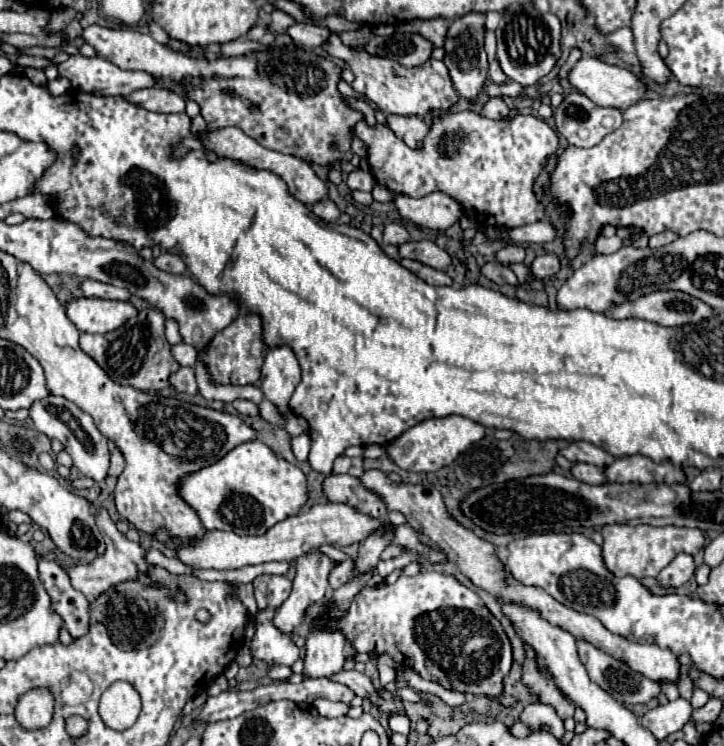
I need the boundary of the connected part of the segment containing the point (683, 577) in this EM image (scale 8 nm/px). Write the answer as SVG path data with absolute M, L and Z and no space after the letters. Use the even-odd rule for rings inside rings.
M678 554L660 574L658 574L658 582L662 586L682 586L686 584L692 576L694 576L694 560L690 554Z

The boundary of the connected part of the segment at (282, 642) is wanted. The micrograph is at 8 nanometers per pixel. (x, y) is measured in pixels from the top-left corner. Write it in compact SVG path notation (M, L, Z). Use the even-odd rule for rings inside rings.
M258 610L254 622L254 638L246 642L252 656L266 662L268 666L286 664L292 666L298 660L298 646L290 638L278 630L272 622L276 610Z

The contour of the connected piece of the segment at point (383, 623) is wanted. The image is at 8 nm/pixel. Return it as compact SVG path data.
M420 572L416 576L400 576L394 584L382 584L376 588L364 586L360 594L352 600L348 614L344 618L324 618L324 610L328 610L326 602L316 602L308 608L306 620L316 622L316 626L324 626L328 630L340 630L356 652L366 654L388 654L400 664L414 670L422 678L432 678L440 686L464 694L484 694L484 696L500 696L502 680L508 676L512 666L512 646L502 630L500 622L490 614L480 596L460 584L454 576L444 572Z

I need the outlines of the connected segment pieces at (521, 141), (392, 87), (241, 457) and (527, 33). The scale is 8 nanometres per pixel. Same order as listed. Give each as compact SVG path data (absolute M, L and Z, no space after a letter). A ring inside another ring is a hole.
M472 110L464 112L446 112L432 120L430 132L426 134L424 142L420 148L408 148L400 138L392 134L392 130L384 124L368 126L366 120L362 118L356 122L352 128L354 136L360 138L366 144L366 160L370 166L372 176L376 178L378 184L386 186L390 192L396 194L406 194L410 198L422 198L432 192L444 192L450 198L456 198L460 202L464 216L474 220L482 226L504 226L504 228L516 228L516 226L526 226L532 222L538 222L544 218L544 204L536 198L532 186L542 172L546 158L554 154L560 148L556 132L538 116L530 114L516 114L514 118L504 118L504 120L490 120L484 118ZM456 132L460 138L458 154L454 158L442 156L438 152L438 140L444 138L444 134Z
M332 34L326 44L324 50L330 56L342 58L344 62L350 64L352 72L354 72L354 82L350 84L358 94L362 94L364 98L368 98L370 102L374 102L382 112L386 114L400 114L400 116L426 116L428 110L448 110L452 104L456 104L458 96L454 92L450 74L444 66L442 60L428 60L420 66L414 68L404 68L394 60L388 58L380 58L380 56L370 56L364 50L362 52L354 52L350 48L346 48L338 34Z
M250 440L232 448L224 458L220 458L220 462L214 462L204 470L196 470L196 474L186 474L180 480L180 496L192 510L196 510L206 530L232 530L236 534L264 534L276 522L296 514L304 506L308 498L308 490L306 490L306 476L300 468L278 458L266 444L258 440Z
M532 4L524 6L510 6L498 24L496 42L498 42L498 62L502 72L522 84L524 88L536 84L542 76L546 76L556 60L560 58L560 20L552 12L538 12Z

